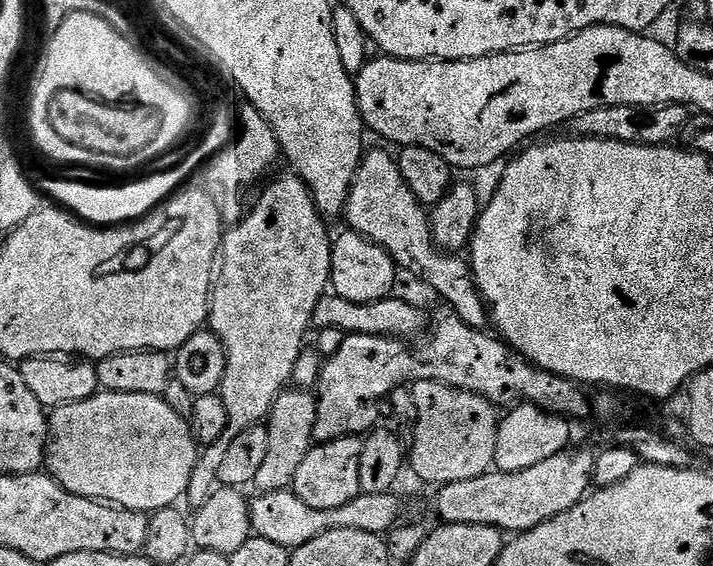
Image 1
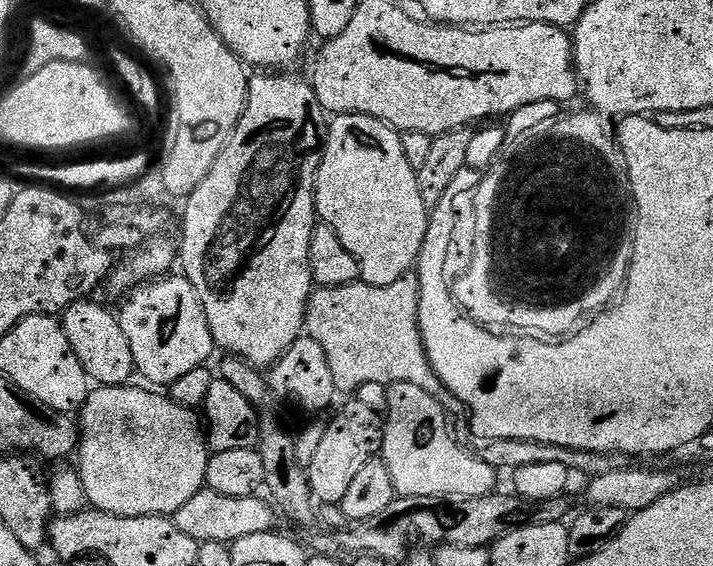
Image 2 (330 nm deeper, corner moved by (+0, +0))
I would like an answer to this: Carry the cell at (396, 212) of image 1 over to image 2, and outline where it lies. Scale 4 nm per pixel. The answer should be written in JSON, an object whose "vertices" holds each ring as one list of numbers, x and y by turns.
{"vertices":[[340,114,333,120,336,121,333,124,329,123,326,128,326,139,320,157,320,169,316,175,317,217,323,223,334,226,334,234,338,234,339,240,342,241,342,246,346,246,346,250,350,250,350,254,354,254,354,258,358,258,360,280,363,283,373,284,379,288,390,286,394,282,401,280,403,276,409,275,415,269,416,259,419,258,422,250,422,242,426,238,430,209,422,202,422,194,418,190,417,169,412,168,410,162,406,162,406,154,402,151,400,133,391,124,386,124,383,120,375,120,372,116,359,116,358,114]]}

